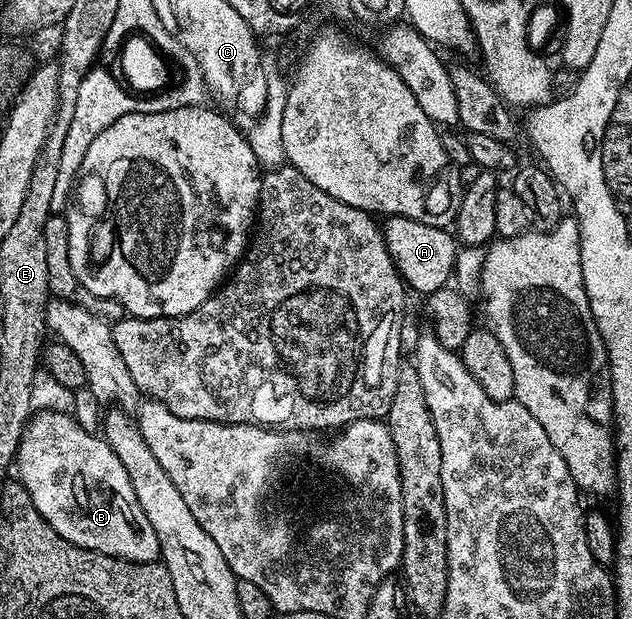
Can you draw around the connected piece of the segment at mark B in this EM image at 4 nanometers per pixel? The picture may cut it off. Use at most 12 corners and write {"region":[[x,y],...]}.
{"region":[[38,411],[16,477],[68,543],[159,560],[124,463]]}

